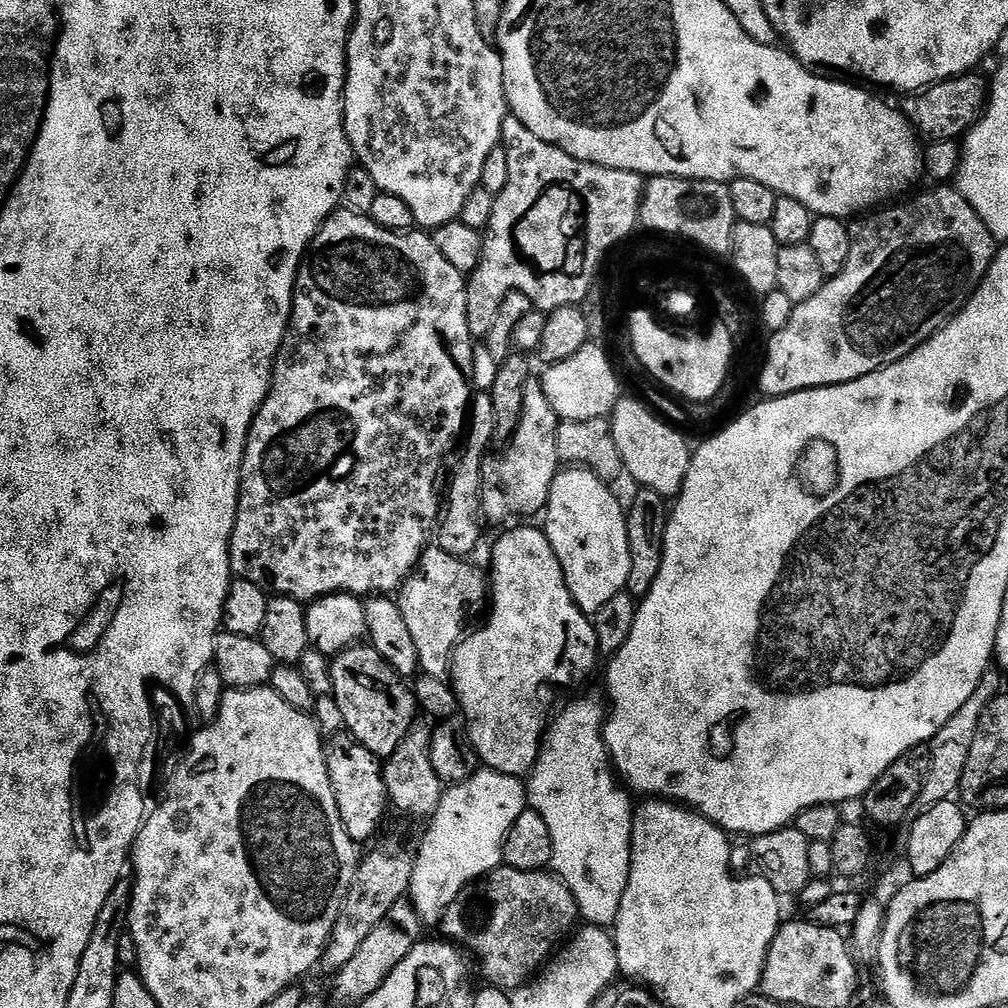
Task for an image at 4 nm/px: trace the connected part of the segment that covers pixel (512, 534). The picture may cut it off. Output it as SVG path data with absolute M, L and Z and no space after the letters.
M539 527L536 528L512 528L505 536L500 536L496 540L496 545L492 548L492 576L490 572L490 611L487 613L488 625L480 628L476 633L465 635L460 643L456 645L456 650L452 654L452 670L450 673L450 683L452 691L456 693L456 702L459 711L464 712L463 723L466 725L466 735L468 743L472 745L472 751L476 753L479 763L485 769L501 772L507 776L527 777L536 760L540 756L540 746L546 731L546 721L549 719L548 696L540 692L543 688L572 688L575 684L580 684L596 668L598 661L598 649L596 646L596 625L590 619L589 613L580 609L580 605L574 602L570 590L564 581L562 566L558 562L558 554L554 554L554 546L550 546L548 535Z

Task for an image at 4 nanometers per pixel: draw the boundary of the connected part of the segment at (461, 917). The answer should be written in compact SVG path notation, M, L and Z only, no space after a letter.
M501 866L461 890L458 898L454 898L454 902L450 902L450 906L444 911L442 929L444 928L443 935L449 941L471 953L474 960L476 955L476 960L480 963L480 972L488 979L485 981L491 987L515 990L525 987L543 969L557 951L561 941L577 927L577 924L578 913L574 896L559 876L548 870L523 872Z

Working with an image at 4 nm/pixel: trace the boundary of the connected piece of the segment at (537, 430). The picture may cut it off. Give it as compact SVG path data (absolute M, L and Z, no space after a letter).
M529 378L524 387L520 425L510 437L509 448L501 456L485 459L480 467L480 510L485 521L532 516L535 512L537 515L548 507L550 486L562 464L556 445L556 431L561 422L554 406L550 406L550 398L546 398L543 383Z

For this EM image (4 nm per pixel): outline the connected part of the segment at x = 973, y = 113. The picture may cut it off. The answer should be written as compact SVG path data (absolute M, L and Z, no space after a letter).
M965 74L955 76L953 80L943 80L937 84L931 84L923 92L908 94L903 97L902 111L909 124L912 125L917 137L925 141L954 140L959 141L973 128L984 109L988 106L990 84L987 79L976 76L977 74Z

